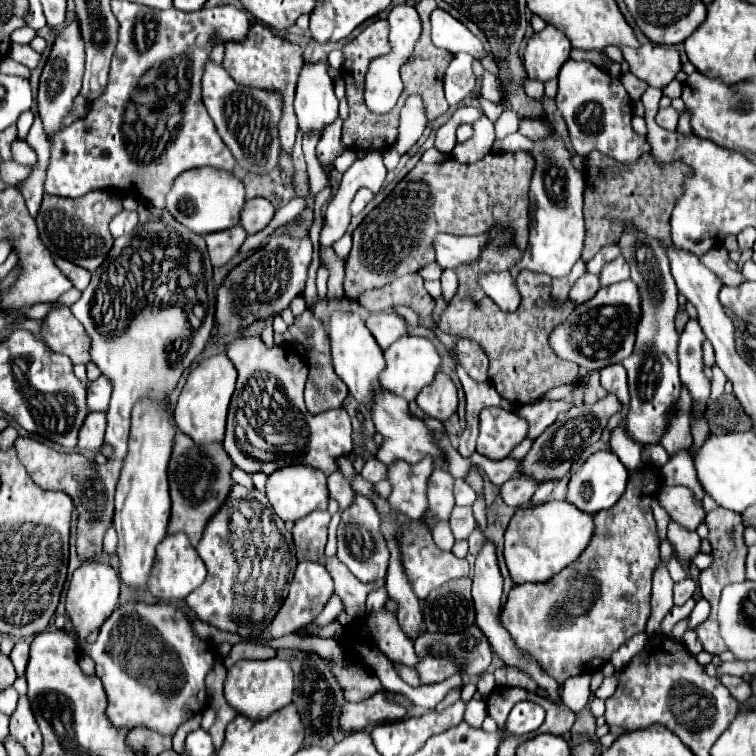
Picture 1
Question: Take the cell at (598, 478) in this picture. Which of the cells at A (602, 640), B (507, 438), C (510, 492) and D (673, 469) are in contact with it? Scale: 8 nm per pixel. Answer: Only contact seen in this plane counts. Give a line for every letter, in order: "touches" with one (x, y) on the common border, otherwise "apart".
A: touches (620, 496)
B: apart
C: apart
D: apart

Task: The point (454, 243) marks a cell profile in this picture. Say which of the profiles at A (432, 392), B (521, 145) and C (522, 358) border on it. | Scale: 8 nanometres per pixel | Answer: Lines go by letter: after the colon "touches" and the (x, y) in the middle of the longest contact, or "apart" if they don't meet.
A: apart
B: apart
C: touches (479, 257)

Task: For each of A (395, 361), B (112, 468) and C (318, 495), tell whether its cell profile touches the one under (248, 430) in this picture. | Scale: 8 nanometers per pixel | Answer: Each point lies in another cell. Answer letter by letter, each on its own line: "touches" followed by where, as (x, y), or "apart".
A: apart
B: apart
C: touches (300, 463)

